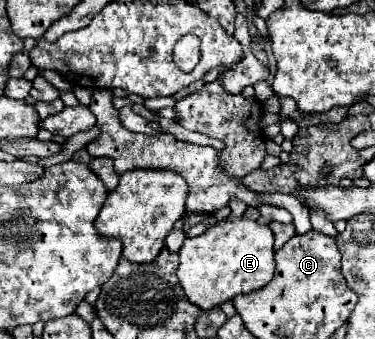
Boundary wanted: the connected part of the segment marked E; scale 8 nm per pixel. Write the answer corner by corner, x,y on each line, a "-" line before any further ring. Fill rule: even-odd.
224,220
218,222
216,226
208,228
204,234
194,236
194,238
186,238
178,256
180,256
180,266
176,270
176,276
180,280
180,286
186,294
186,298
196,304
200,310
208,312
210,308
216,308
224,302
228,302
230,298
238,296
238,294
250,294
262,286
266,286
272,276
274,276
274,234
268,226
262,226
254,220

